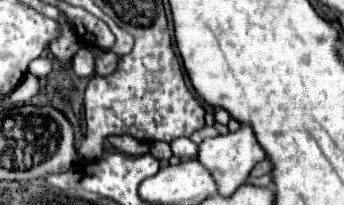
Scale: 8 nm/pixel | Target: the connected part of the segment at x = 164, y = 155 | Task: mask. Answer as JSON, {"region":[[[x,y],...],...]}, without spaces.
{"region":[[[152,143],[150,145],[150,155],[154,155],[158,161],[168,161],[172,157],[172,151],[170,151],[170,145],[168,143]]]}

